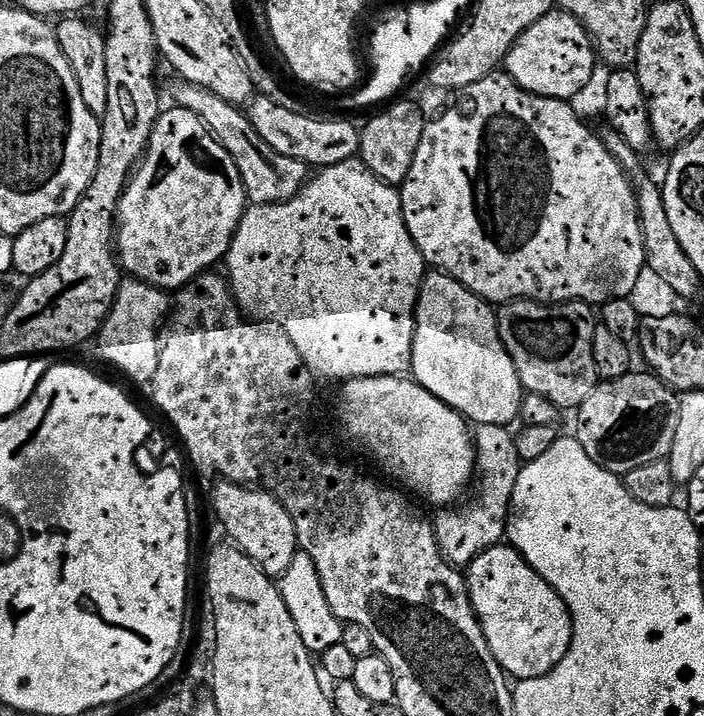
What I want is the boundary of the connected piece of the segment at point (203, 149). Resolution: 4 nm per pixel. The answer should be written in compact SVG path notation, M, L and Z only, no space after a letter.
M172 106L169 112L161 111L156 118L156 125L148 139L148 151L144 153L138 167L135 169L134 175L131 177L130 183L124 189L124 193L120 196L120 203L116 206L116 223L114 225L114 248L118 253L118 264L121 269L128 271L127 275L131 279L139 280L143 284L149 284L152 288L161 290L179 290L186 284L191 284L198 276L203 276L216 263L223 261L227 257L234 234L238 230L238 226L242 222L246 211L246 197L244 187L240 181L240 176L236 172L232 159L228 156L228 152L220 143L216 141L215 136L209 132L203 122L198 119L188 108Z

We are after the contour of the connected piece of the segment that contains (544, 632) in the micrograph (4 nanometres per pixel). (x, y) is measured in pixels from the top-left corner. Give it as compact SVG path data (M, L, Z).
M497 546L495 548L488 548L480 556L472 559L471 564L467 565L466 572L468 572L468 600L472 603L472 608L476 611L476 620L480 623L480 632L484 635L484 640L488 643L488 652L496 659L496 664L508 676L513 676L513 681L519 682L522 680L533 680L534 678L542 678L548 676L554 670L554 666L558 666L558 662L562 662L564 655L568 653L568 647L572 645L572 620L568 615L567 608L560 602L559 596L552 591L547 582L540 579L523 558L516 553L516 549L511 546Z

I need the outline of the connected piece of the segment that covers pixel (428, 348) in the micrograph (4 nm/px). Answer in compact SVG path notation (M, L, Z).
M437 271L425 275L414 313L410 376L434 399L441 400L447 408L460 413L465 421L472 423L473 420L474 423L485 424L488 428L500 428L519 417L522 389L516 379L512 361L498 339L497 325L493 317L492 320L488 317L487 310L489 311L479 296L463 288L452 277Z

